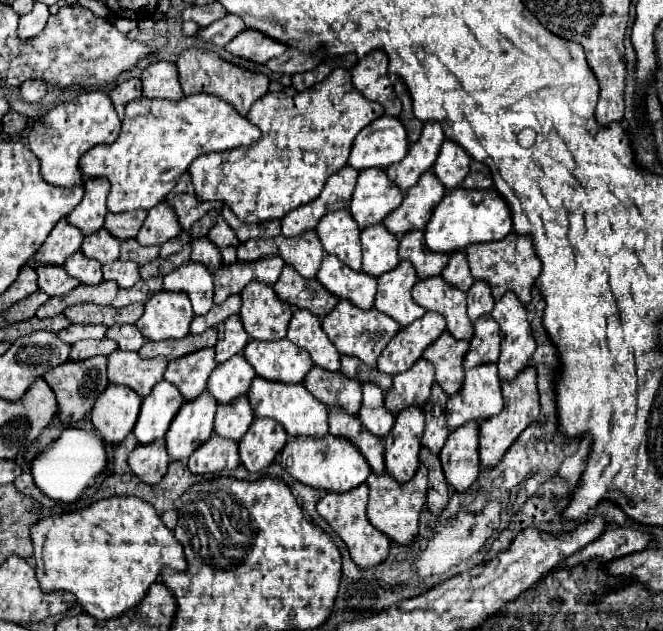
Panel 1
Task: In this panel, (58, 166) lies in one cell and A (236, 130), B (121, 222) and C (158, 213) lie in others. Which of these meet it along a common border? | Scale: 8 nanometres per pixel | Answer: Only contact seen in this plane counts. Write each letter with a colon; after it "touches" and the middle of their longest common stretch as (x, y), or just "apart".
A: touches (97, 145)
B: apart
C: apart

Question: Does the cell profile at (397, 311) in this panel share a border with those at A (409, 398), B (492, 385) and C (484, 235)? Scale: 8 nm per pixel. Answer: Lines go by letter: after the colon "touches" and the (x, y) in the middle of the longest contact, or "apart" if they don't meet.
A: apart
B: apart
C: apart

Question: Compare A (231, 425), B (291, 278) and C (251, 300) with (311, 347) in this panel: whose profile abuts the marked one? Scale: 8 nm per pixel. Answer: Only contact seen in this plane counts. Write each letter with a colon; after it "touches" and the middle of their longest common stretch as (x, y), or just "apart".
A: apart
B: touches (307, 311)
C: touches (289, 322)

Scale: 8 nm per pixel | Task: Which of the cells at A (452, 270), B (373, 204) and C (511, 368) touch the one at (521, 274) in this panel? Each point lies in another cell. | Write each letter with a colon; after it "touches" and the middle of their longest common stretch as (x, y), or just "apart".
A: touches (469, 266)
B: apart
C: touches (514, 294)

